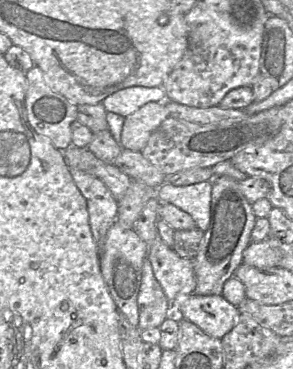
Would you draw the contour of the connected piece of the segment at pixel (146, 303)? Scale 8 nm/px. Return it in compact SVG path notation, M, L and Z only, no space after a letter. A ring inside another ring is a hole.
M146 258L142 269L142 280L138 294L139 330L160 328L174 315L173 304L167 299L155 278L151 262Z

